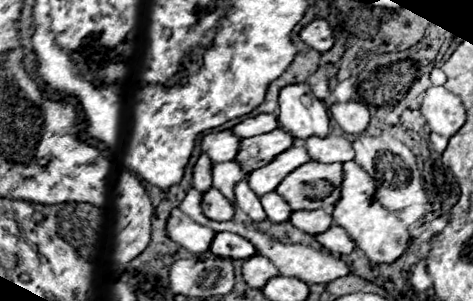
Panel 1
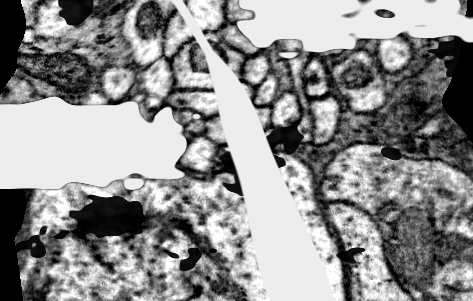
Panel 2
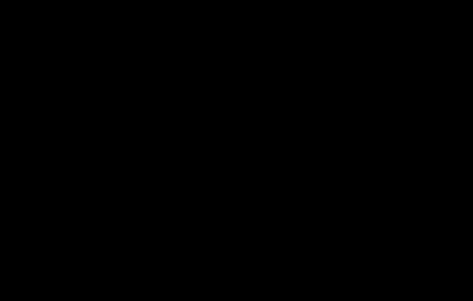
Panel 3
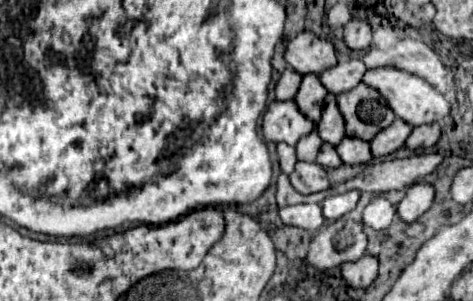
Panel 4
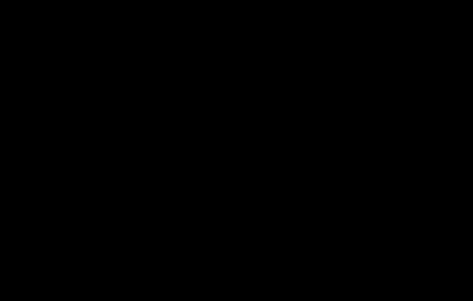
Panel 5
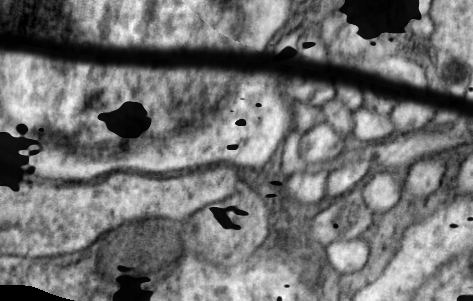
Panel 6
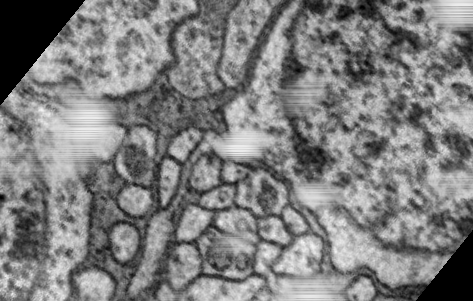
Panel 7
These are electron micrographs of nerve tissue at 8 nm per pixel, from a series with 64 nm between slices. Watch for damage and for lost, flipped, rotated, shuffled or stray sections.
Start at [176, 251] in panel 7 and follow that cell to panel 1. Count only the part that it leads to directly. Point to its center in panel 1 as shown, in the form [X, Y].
[316, 222]

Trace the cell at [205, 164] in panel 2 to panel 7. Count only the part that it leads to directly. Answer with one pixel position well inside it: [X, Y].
[261, 193]

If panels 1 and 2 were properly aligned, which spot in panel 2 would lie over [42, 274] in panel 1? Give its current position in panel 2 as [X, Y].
[471, 276]

